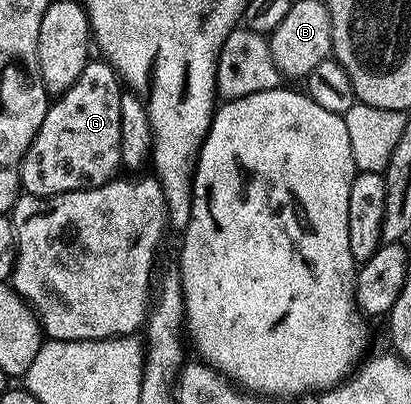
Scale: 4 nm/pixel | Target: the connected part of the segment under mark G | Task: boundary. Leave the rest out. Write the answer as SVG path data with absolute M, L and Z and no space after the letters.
M101 59L90 60L75 79L74 85L50 104L39 131L21 160L21 187L25 193L33 193L36 197L54 197L56 193L93 189L96 185L105 185L118 176L117 168L120 170L123 165L119 119L119 99L123 89L122 86L117 86L117 80L119 77L112 65Z

